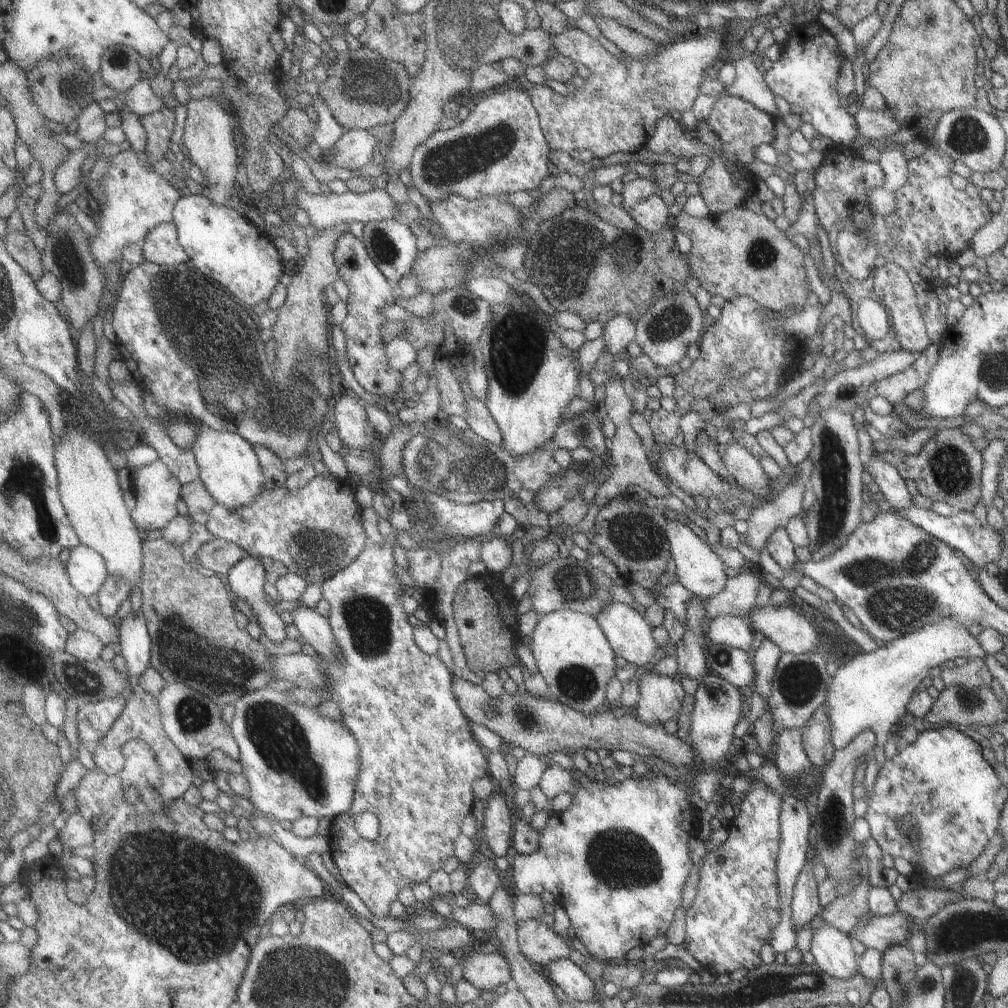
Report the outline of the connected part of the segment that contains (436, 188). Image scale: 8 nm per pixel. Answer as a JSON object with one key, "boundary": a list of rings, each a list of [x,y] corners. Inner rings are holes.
{"boundary":[[[517,84],[499,85],[476,102],[460,125],[450,130],[440,129],[420,146],[411,165],[413,183],[430,203],[448,199],[456,193],[468,199],[478,199],[483,195],[531,191],[538,189],[542,180],[550,176],[549,150],[529,92]]]}

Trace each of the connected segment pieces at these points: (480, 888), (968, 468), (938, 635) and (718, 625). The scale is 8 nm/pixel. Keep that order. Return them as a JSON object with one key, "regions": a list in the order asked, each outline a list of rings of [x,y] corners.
{"regions":[[[[479,856],[477,862],[470,867],[469,880],[478,902],[488,904],[500,882],[498,869],[493,865],[492,859]]],[[[960,429],[942,430],[930,438],[915,456],[893,450],[882,453],[881,458],[895,467],[904,481],[915,481],[921,496],[932,502],[946,502],[955,512],[971,512],[980,501],[983,459],[981,452],[974,448],[971,439]]],[[[939,617],[930,625],[924,626],[918,631],[899,637],[894,641],[879,644],[874,652],[860,651],[836,667],[832,671],[831,686],[828,690],[826,701],[824,702],[829,715],[831,725],[831,742],[835,750],[845,748],[850,740],[854,739],[861,731],[870,728],[878,739],[878,744],[884,746],[884,742],[890,738],[891,734],[906,719],[906,708],[908,702],[915,694],[916,688],[921,682],[928,682],[928,671],[940,666],[948,660],[956,657],[967,659],[985,658],[984,650],[980,647],[977,638],[970,634],[968,627],[963,626],[951,617]]],[[[721,615],[709,622],[705,636],[711,643],[719,643],[752,652],[754,636],[751,628],[742,617]]]]}

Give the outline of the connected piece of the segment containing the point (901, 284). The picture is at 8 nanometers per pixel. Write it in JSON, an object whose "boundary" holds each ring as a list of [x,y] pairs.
{"boundary":[[[887,263],[880,267],[874,267],[870,278],[870,288],[874,289],[880,302],[892,313],[892,329],[900,349],[912,353],[922,353],[931,346],[921,311],[917,306],[917,297],[908,274],[896,264]]]}

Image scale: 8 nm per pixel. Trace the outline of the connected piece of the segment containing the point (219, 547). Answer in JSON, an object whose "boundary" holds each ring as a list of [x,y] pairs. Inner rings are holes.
{"boundary":[[[214,537],[208,541],[196,556],[200,564],[206,569],[214,571],[215,574],[229,574],[244,558],[250,554],[231,540]]]}

